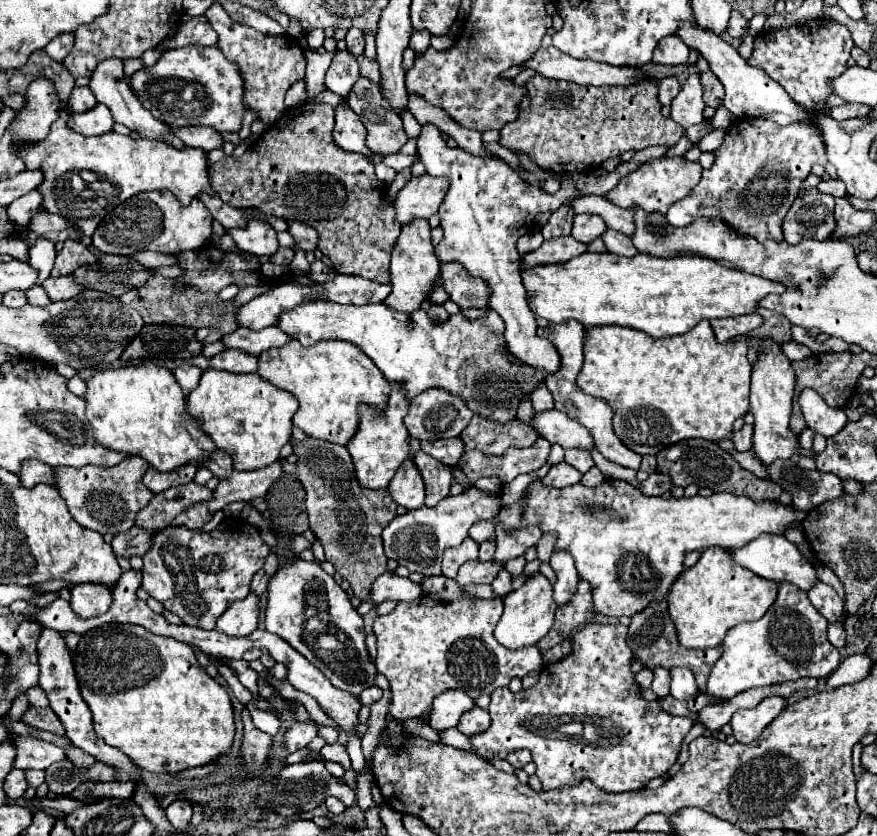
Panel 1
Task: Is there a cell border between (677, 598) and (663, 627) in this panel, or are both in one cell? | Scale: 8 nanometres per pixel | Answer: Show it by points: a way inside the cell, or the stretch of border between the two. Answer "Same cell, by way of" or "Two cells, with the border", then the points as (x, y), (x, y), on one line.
Two cells, with the border (666, 599), (668, 604), (669, 616), (671, 617), (671, 620), (673, 621), (673, 624), (676, 628), (677, 640), (684, 649), (706, 650), (721, 646)

